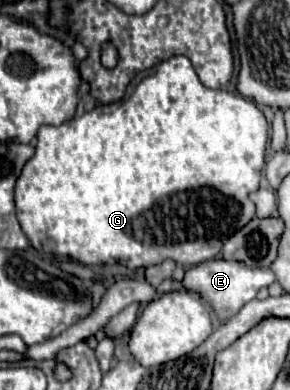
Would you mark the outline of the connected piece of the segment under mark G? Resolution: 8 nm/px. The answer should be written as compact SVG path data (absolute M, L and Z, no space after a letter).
M184 55L170 57L154 67L154 73L138 83L134 93L128 99L94 107L80 117L72 117L70 121L54 127L42 125L38 131L38 143L34 157L24 165L22 175L16 183L16 215L22 231L30 239L30 245L36 251L52 253L58 257L70 257L84 265L104 265L104 263L120 263L126 261L130 269L158 265L166 259L172 259L184 267L198 265L202 261L214 259L220 255L220 249L228 237L232 237L238 229L242 229L254 217L254 203L250 201L250 193L258 191L260 175L264 167L264 153L268 141L268 123L264 113L242 95L234 95L224 89L208 89L200 83L192 63Z

